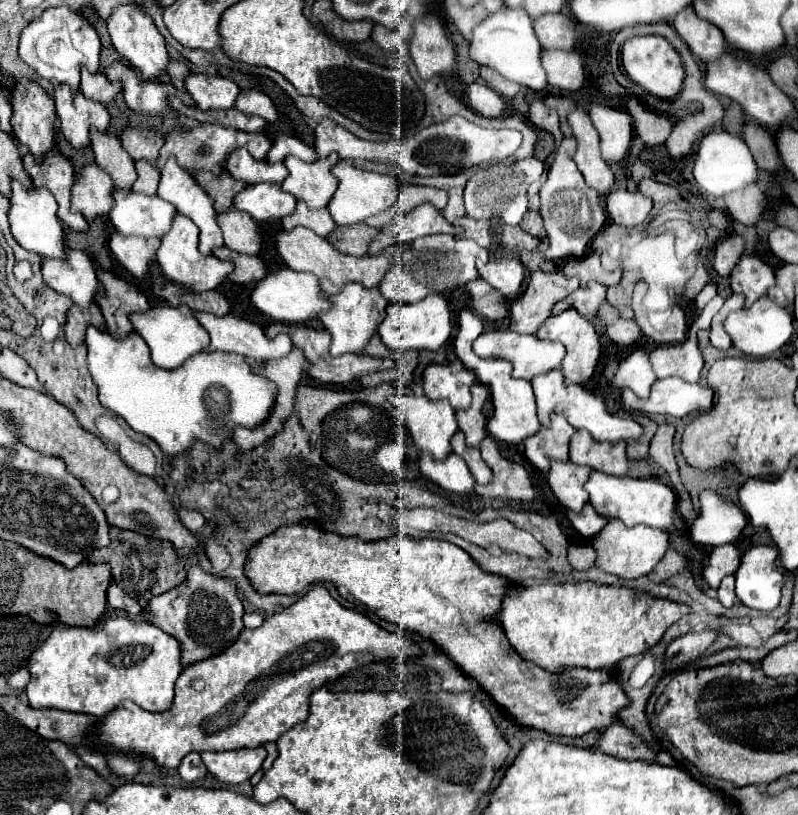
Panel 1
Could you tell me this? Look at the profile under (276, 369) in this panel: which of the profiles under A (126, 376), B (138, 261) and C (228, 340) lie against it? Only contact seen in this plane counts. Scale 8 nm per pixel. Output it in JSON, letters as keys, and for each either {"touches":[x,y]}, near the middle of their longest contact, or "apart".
{"A":{"touches":[273,387]},"B":"apart","C":{"touches":[279,359]}}

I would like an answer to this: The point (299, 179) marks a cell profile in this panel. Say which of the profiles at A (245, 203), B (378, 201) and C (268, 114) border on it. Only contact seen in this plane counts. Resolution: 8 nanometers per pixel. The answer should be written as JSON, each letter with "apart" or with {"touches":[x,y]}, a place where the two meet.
{"A":{"touches":[289,193]},"B":{"touches":[337,182]},"C":"apart"}

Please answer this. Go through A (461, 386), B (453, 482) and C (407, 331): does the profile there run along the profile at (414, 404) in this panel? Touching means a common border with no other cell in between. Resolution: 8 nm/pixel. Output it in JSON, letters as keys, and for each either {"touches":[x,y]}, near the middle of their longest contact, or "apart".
{"A":{"touches":[443,399]},"B":{"touches":[433,458]},"C":"apart"}

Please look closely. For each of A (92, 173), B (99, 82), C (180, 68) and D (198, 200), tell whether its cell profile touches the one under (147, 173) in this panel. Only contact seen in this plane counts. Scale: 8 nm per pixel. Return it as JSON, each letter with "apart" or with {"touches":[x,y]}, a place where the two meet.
{"A":"apart","B":"apart","C":"apart","D":{"touches":[159,183]}}

